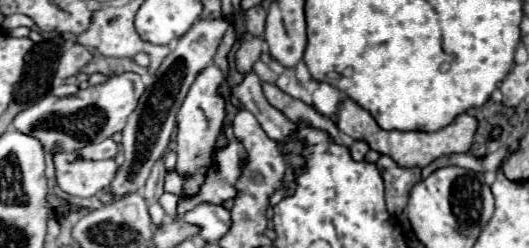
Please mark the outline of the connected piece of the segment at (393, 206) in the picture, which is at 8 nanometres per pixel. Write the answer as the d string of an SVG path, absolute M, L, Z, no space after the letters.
M381 156L377 160L377 168L385 182L387 210L389 210L389 214L399 216L407 204L411 188L421 178L421 170L419 168L401 168L389 156Z

